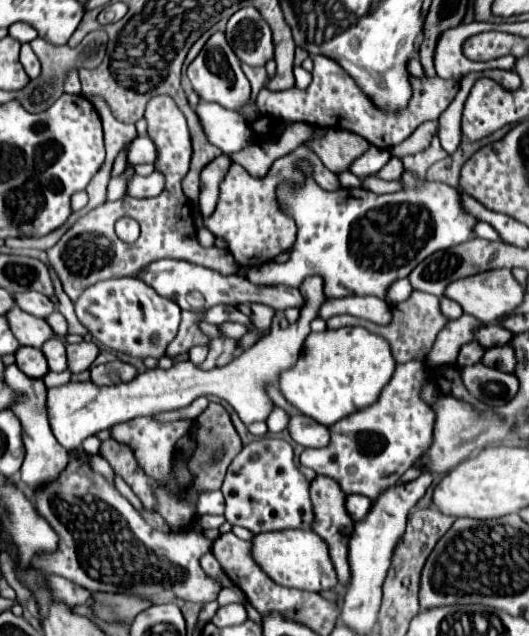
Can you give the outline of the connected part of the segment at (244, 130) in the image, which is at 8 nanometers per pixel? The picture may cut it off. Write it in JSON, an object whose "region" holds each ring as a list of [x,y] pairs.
{"region":[[[199,101],[195,113],[201,121],[207,141],[219,147],[223,153],[237,153],[253,143],[251,127],[237,111],[225,109],[217,103]]]}

